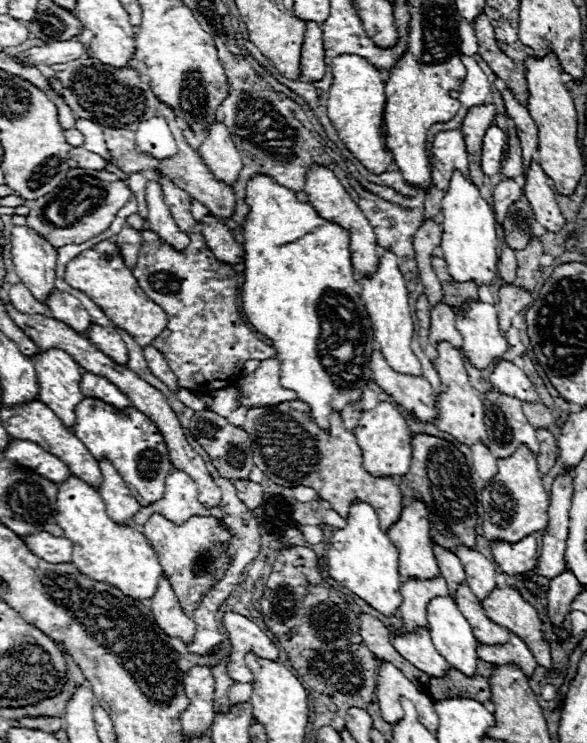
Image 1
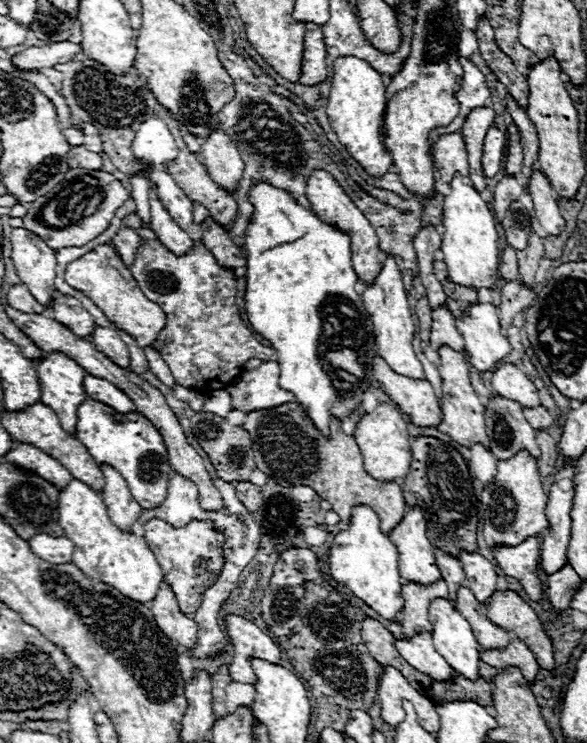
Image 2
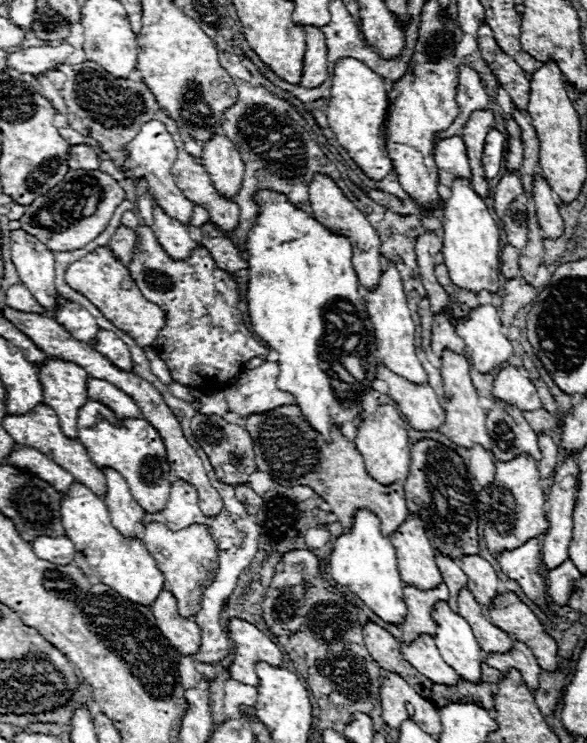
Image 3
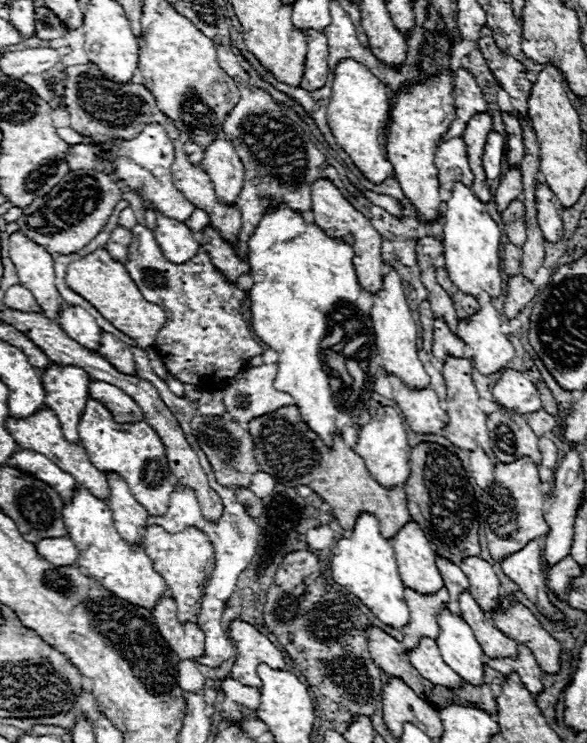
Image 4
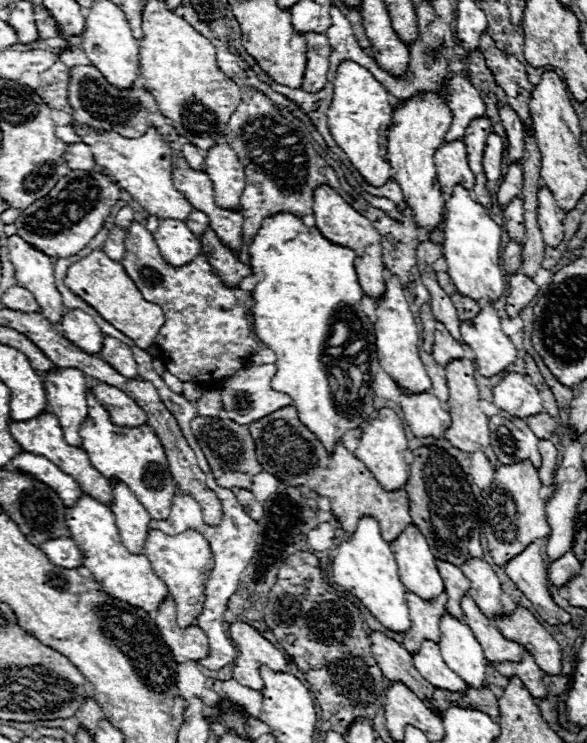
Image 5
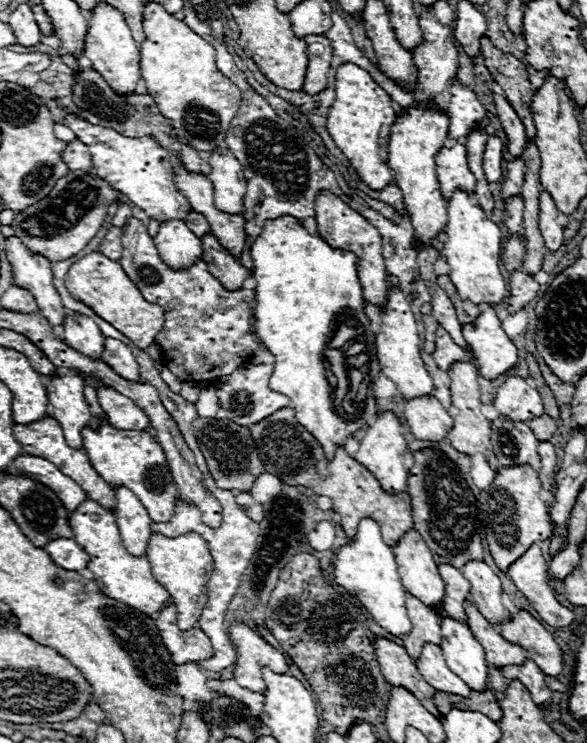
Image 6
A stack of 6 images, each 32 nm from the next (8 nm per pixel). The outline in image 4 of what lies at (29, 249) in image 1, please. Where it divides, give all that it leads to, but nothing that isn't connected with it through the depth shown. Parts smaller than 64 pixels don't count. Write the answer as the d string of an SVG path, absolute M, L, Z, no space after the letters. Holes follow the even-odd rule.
M14 232L10 234L10 260L16 266L20 284L30 288L38 304L42 304L42 314L50 316L50 320L58 320L64 306L54 286L54 258L36 242Z

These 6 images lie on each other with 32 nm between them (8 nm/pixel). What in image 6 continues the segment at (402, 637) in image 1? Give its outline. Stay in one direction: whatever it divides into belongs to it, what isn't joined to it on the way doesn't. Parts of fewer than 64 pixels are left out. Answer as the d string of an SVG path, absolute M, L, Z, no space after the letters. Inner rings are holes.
M424 644L422 656L416 662L424 680L438 692L454 692L458 696L470 696L470 688L446 666L444 654L434 644Z

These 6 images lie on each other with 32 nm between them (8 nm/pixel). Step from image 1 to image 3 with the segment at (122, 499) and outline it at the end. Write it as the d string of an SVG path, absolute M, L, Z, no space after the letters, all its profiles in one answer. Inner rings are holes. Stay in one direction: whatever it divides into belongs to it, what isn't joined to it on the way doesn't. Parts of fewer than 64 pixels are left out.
M104 470L106 474L106 506L110 508L110 516L114 520L114 526L122 536L136 536L136 526L144 524L144 514L146 510L132 498L126 480L114 472L114 470Z

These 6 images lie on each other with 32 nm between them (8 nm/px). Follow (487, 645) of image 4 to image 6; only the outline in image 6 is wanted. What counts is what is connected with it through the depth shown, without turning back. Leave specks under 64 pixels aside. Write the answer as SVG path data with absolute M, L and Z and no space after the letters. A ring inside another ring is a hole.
M466 600L466 614L468 614L468 626L474 632L474 638L486 648L486 660L494 668L510 666L510 664L524 664L526 650L518 644L506 642L494 626L488 624L488 620Z

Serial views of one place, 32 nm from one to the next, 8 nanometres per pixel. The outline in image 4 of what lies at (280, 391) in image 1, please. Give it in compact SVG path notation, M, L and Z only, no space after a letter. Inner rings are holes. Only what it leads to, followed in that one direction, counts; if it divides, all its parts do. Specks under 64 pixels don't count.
M262 364L254 368L242 368L238 376L232 376L230 380L226 380L222 386L222 400L226 406L226 414L230 414L238 422L250 422L254 416L264 416L266 412L274 412L282 406L294 404L294 398L290 394L278 392L274 388L276 372L278 372L276 364Z

